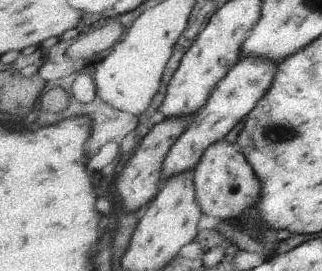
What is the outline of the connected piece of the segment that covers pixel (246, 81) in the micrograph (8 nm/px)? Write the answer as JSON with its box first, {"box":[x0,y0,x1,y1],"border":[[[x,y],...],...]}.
{"box":[162,58,276,179],"border":[[[241,58],[237,65],[218,83],[205,106],[190,119],[185,133],[170,147],[165,166],[162,167],[162,179],[190,171],[201,161],[202,155],[214,142],[223,140],[240,121],[244,121],[250,111],[256,107],[256,103],[264,97],[266,89],[272,83],[274,71],[276,71],[276,65],[272,67],[272,63],[260,63],[260,61],[256,63],[256,61],[250,61],[250,59],[244,61],[244,58]]]}

